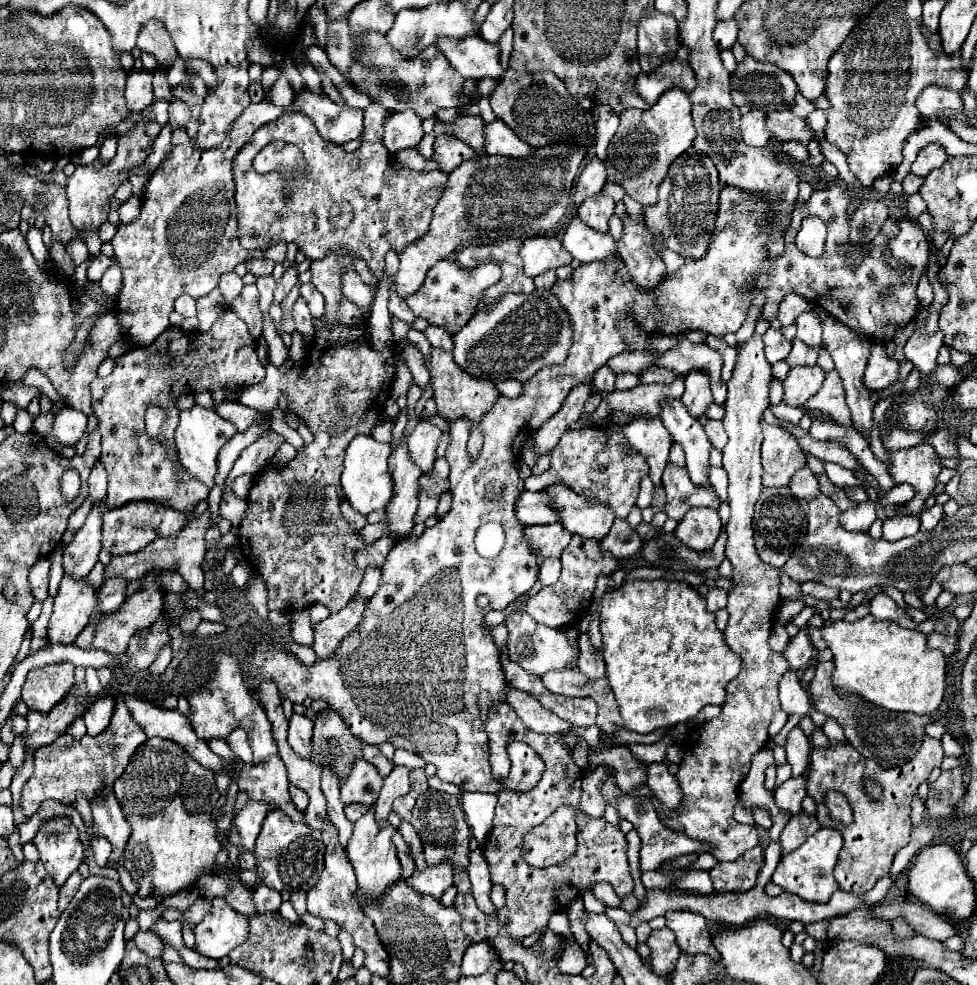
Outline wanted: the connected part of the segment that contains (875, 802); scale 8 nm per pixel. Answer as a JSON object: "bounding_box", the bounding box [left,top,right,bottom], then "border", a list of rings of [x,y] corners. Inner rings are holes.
{"bounding_box":[806,737,944,893],"border":[[[924,737],[924,743],[920,751],[916,753],[914,759],[904,763],[902,767],[896,769],[878,769],[874,761],[868,761],[866,757],[860,757],[852,745],[830,745],[828,749],[812,749],[810,753],[810,767],[806,771],[808,775],[808,795],[814,797],[816,807],[818,807],[818,821],[822,827],[834,827],[842,833],[844,845],[838,855],[838,863],[834,867],[834,877],[840,885],[842,891],[848,893],[866,893],[870,891],[876,881],[884,875],[888,875],[892,859],[898,849],[902,849],[910,841],[910,801],[920,787],[930,775],[930,771],[942,763],[944,751],[940,741],[932,737]],[[870,777],[876,781],[884,791],[880,799],[868,797],[864,789],[864,779]],[[828,791],[840,791],[846,795],[852,811],[854,811],[854,821],[852,825],[842,825],[834,821],[828,815],[828,807],[824,803],[824,797]]]}

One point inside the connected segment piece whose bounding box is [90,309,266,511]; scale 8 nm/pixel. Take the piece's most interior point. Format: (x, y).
(139, 467)

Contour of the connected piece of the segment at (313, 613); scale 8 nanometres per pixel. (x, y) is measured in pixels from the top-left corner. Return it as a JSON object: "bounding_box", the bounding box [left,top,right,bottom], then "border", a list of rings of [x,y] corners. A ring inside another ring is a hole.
{"bounding_box":[310,603,330,625],"border":[[[316,603],[316,605],[310,607],[310,619],[312,619],[312,625],[324,621],[328,615],[330,615],[330,609],[324,607],[324,605],[320,605],[320,603]]]}

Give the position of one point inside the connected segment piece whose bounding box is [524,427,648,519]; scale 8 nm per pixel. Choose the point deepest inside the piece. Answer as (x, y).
(596, 463)

